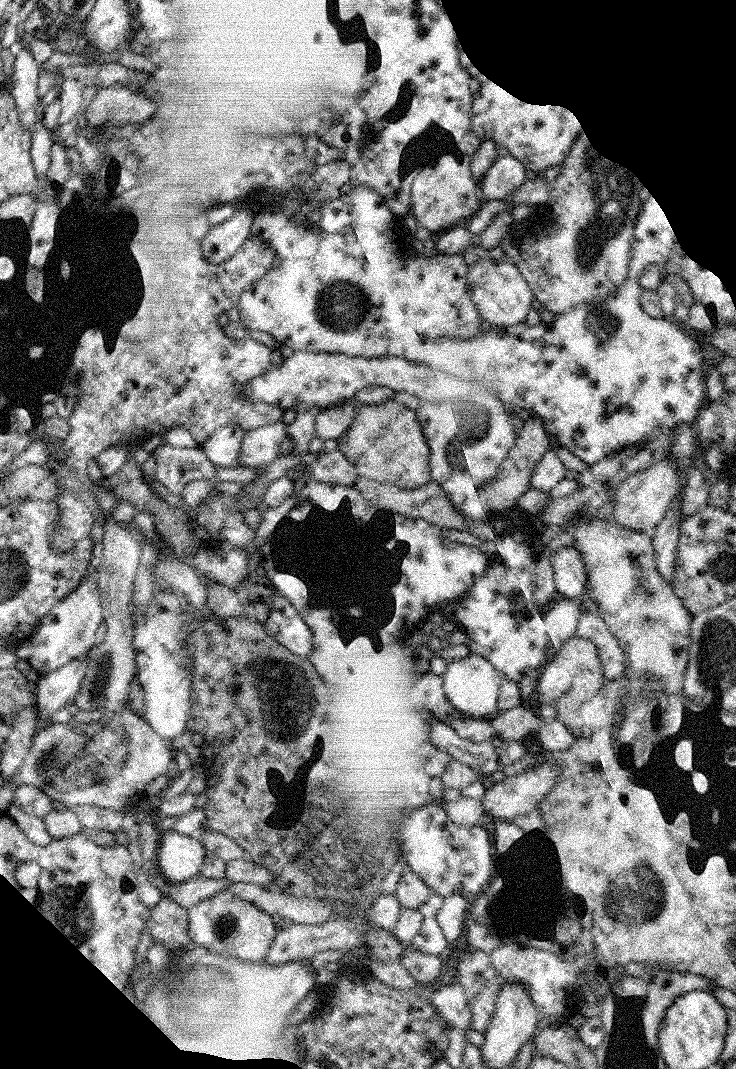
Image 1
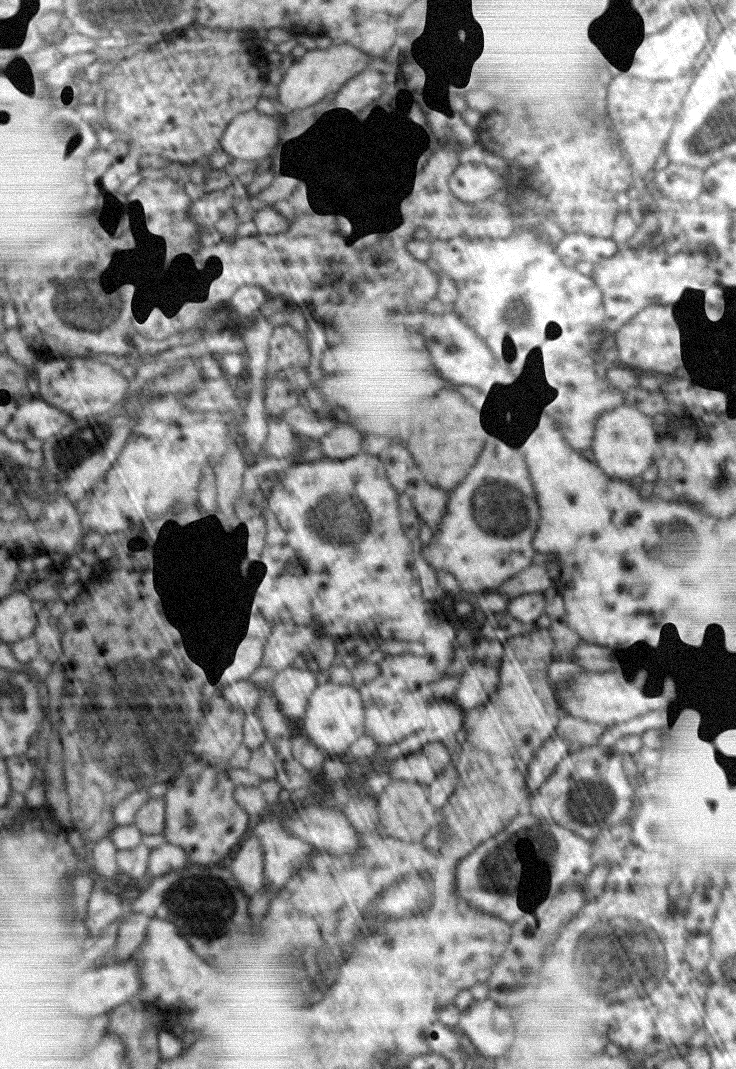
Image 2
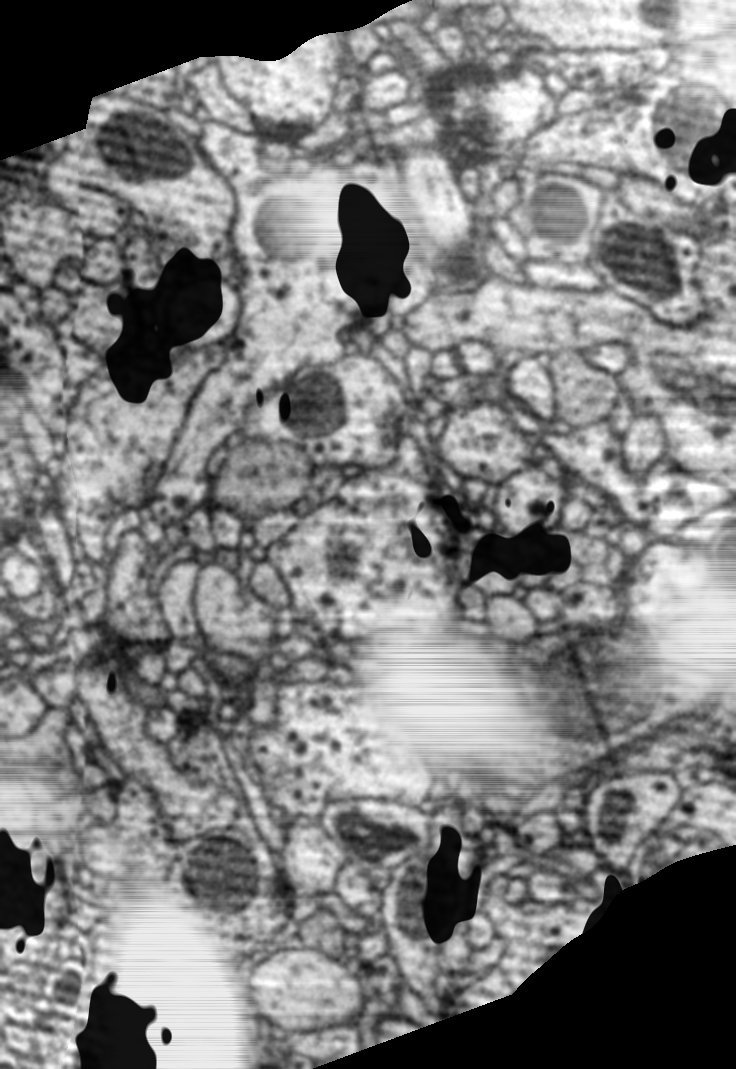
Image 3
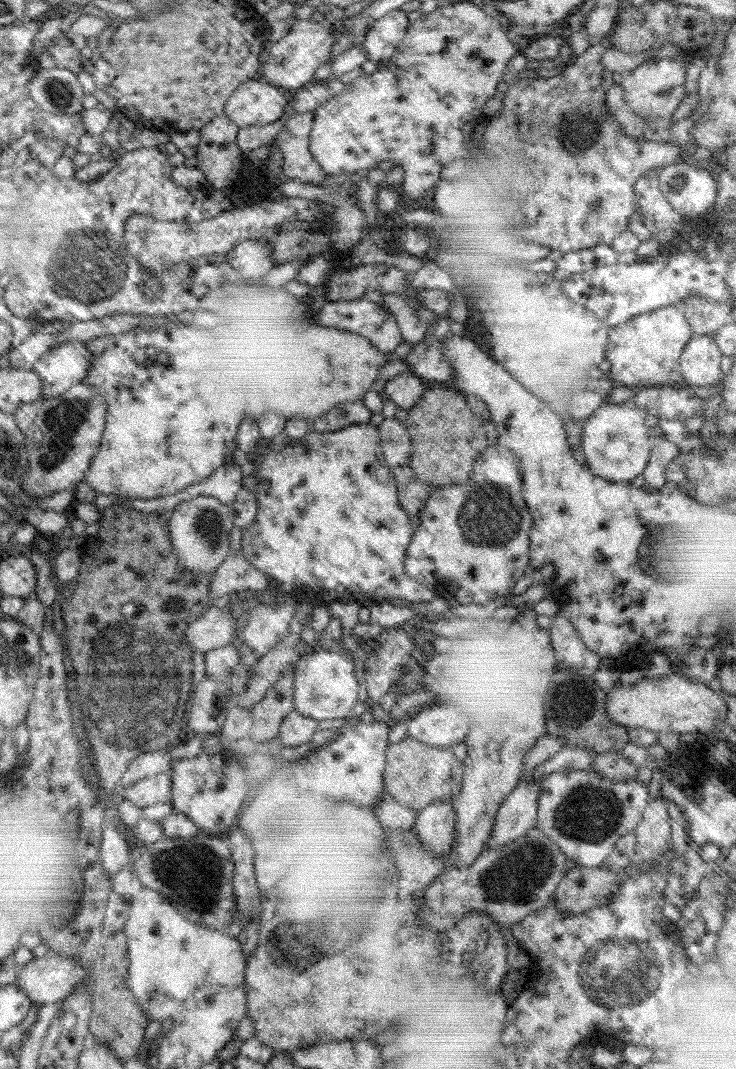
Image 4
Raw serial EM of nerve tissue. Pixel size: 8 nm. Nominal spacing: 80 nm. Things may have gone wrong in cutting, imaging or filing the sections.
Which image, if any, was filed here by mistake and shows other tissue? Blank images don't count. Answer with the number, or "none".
none

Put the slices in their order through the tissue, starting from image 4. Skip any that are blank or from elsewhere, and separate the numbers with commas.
4, 3, 2, 1

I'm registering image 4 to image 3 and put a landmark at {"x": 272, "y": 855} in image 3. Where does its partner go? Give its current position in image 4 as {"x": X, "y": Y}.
{"x": 88, "y": 327}

